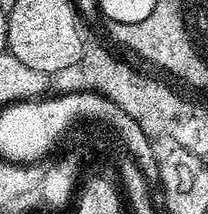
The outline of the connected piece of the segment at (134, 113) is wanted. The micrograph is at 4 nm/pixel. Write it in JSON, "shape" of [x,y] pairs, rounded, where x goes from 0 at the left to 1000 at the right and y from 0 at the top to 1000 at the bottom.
{"shape":[[[433,196],[409,210],[365,336],[385,346],[399,416],[495,439],[558,505],[572,500],[620,542],[620,565],[668,584],[721,645],[745,640],[740,626],[808,621],[817,570],[880,528],[880,472],[861,467],[837,435],[813,430],[798,407],[764,407],[740,364],[712,379],[702,350],[673,350],[663,425],[654,425],[649,327],[481,206]]]}

